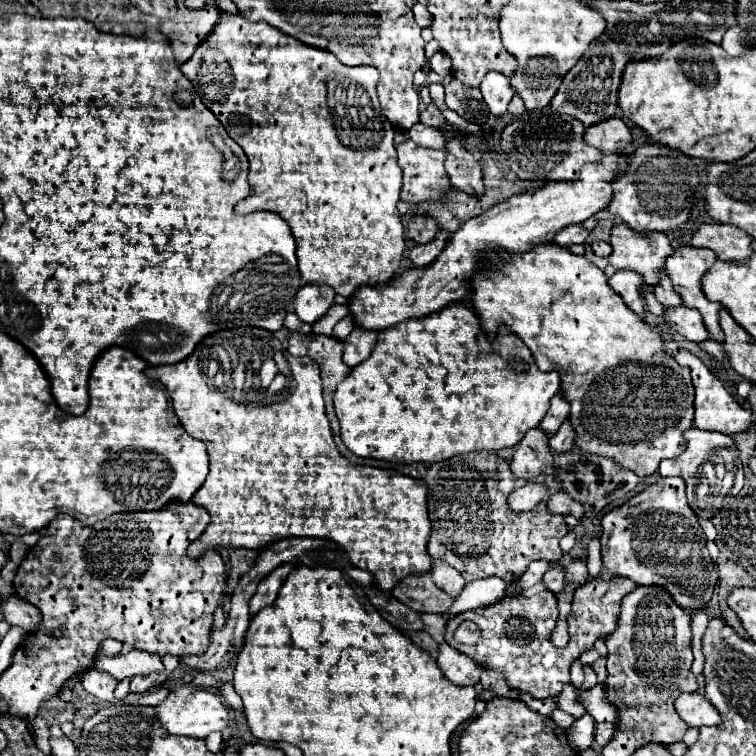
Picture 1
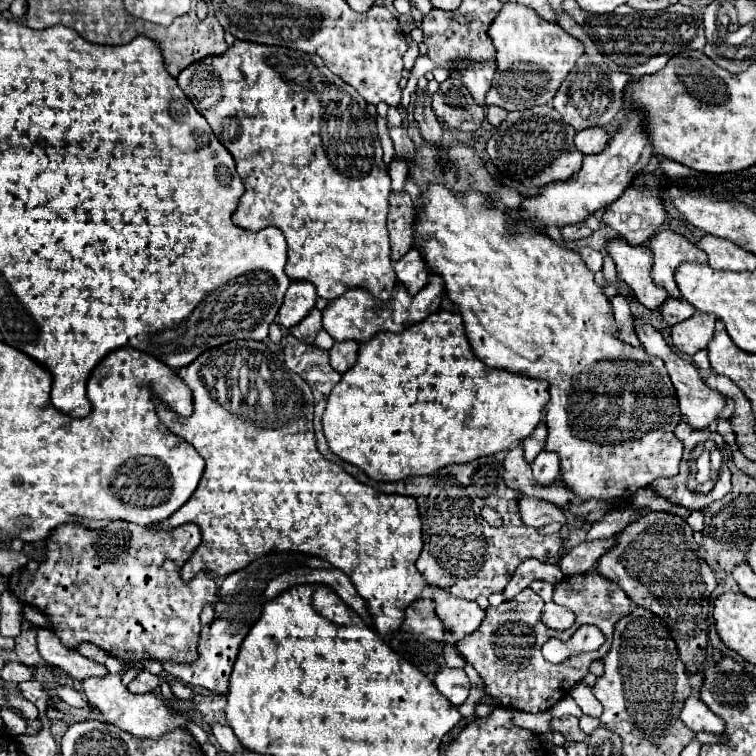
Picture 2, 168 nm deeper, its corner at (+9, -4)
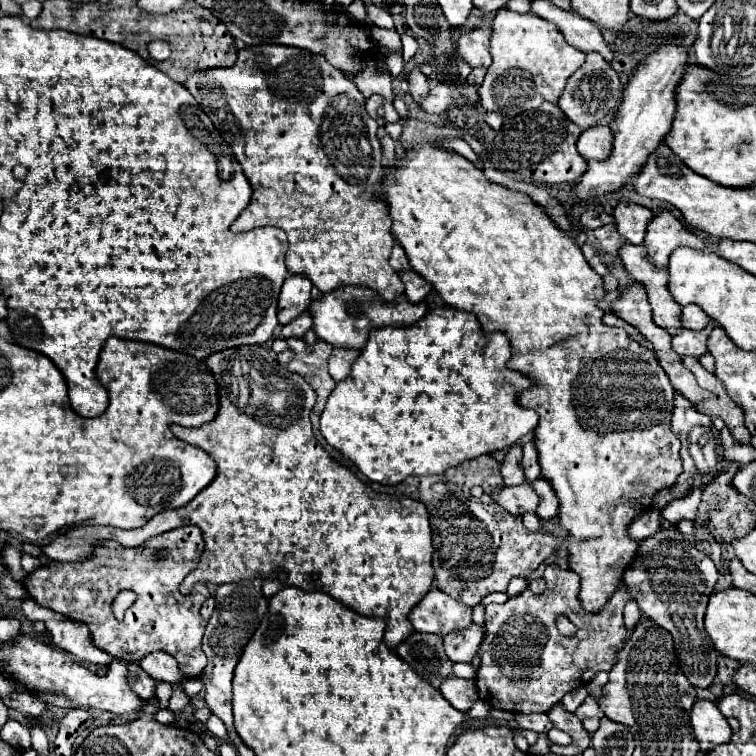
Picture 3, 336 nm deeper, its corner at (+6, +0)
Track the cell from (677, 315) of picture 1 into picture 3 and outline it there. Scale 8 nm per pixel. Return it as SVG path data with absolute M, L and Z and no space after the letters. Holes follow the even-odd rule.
M705 326L699 332L693 330L681 330L677 336L673 336L673 350L679 356L695 356L707 352L707 336L711 334L711 326Z

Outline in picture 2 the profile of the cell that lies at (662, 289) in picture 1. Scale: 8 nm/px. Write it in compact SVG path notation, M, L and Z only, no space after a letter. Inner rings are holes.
M668 298L664 302L664 306L660 308L660 314L662 314L662 318L664 318L664 322L668 326L674 326L674 324L678 324L682 320L692 318L694 312L696 310L694 310L692 304L688 304L686 300L676 300L676 298Z

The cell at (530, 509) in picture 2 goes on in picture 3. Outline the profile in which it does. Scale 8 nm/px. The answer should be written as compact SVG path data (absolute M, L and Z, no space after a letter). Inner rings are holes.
M519 484L519 486L505 486L495 496L495 502L503 506L509 514L523 516L525 512L537 512L539 498L531 484Z

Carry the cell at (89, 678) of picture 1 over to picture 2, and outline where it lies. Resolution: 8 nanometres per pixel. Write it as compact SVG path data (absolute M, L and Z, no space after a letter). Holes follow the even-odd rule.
M124 665L118 674L106 674L102 678L88 678L82 681L82 692L88 702L98 708L104 716L104 722L118 726L124 732L130 732L140 738L156 738L160 734L166 734L168 730L184 728L184 724L190 720L182 712L172 712L168 704L164 704L156 694L146 694L146 696L136 696L128 692L128 688L122 684L122 675L129 669Z

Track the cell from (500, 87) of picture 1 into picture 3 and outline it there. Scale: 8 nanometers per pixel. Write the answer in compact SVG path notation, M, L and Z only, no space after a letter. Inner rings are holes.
M491 22L477 24L473 30L465 32L457 42L457 48L455 48L457 58L467 62L471 68L491 66L489 38L491 38Z

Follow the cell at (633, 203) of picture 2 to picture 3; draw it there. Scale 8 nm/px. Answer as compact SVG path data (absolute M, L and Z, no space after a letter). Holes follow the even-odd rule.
M617 204L613 210L613 218L619 234L627 238L631 244L643 242L645 228L651 222L651 216L655 214L639 204Z

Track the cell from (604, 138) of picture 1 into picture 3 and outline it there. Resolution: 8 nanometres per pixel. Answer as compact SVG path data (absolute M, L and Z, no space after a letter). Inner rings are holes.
M595 126L583 130L577 142L577 150L585 160L589 158L605 160L611 152L611 146L613 146L613 134L607 126Z

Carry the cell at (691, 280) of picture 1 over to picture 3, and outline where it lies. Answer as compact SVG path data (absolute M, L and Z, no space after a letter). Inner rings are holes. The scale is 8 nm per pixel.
M661 212L649 222L643 244L649 252L653 266L657 268L667 266L669 256L675 248L681 248L681 246L695 248L695 250L705 248L705 242L693 232L689 232L671 212Z

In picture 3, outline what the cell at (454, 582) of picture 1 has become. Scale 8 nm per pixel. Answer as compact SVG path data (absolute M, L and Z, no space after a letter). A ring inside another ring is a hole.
M471 622L467 630L457 630L455 634L447 634L445 640L445 654L451 662L471 662L481 640L485 636L485 628L477 622Z

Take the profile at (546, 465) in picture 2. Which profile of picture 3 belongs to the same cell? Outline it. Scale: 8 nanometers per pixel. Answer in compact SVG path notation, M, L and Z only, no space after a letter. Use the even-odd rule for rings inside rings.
M539 476L533 484L531 484L539 496L539 510L537 510L537 516L541 520L549 520L557 514L557 498L555 498L555 492L551 490L551 486L547 486L547 482L543 482L543 478Z

